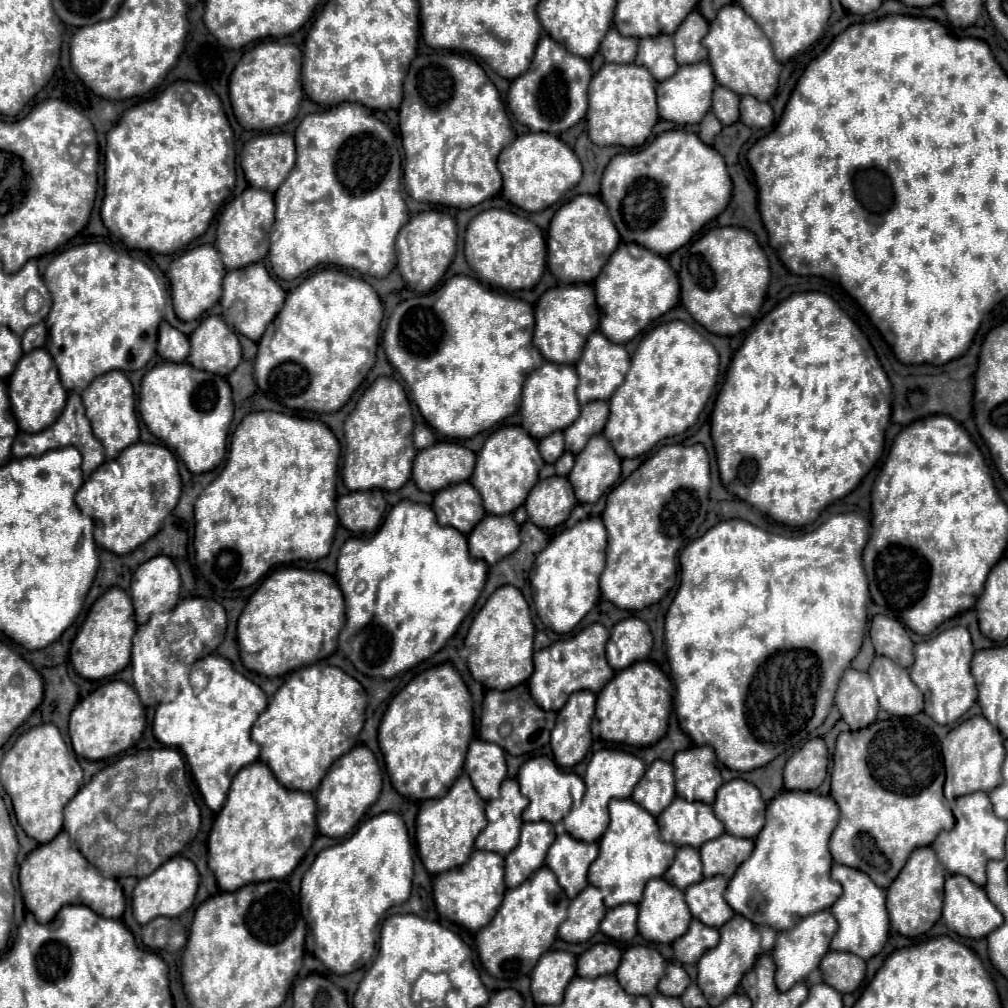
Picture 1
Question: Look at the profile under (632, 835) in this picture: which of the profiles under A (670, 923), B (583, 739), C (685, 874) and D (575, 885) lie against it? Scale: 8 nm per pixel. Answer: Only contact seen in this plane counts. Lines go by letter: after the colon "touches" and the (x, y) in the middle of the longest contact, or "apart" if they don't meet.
A: touches (644, 887)
B: apart
C: touches (671, 864)
D: touches (592, 862)

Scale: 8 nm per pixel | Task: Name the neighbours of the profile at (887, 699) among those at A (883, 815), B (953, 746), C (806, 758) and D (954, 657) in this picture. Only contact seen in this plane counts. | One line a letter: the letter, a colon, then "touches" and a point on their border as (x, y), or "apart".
A: touches (901, 716)
B: apart
C: apart
D: touches (917, 687)

